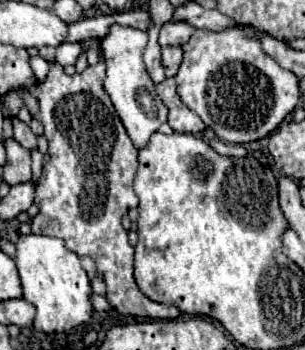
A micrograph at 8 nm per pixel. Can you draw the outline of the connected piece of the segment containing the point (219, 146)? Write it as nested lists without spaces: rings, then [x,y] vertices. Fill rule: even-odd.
[[[210,141],[210,145],[220,153],[220,155],[232,155],[232,157],[248,157],[250,151],[242,145],[234,145],[234,143],[224,143],[224,141]]]

